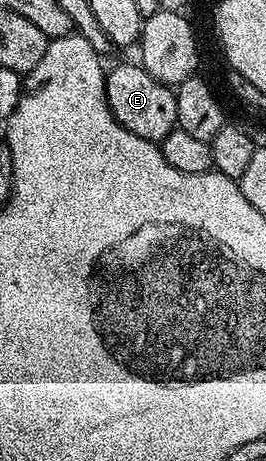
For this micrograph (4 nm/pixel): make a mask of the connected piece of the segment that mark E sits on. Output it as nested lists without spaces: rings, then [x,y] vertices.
[[[123,62],[106,71],[107,75],[107,107],[113,116],[129,132],[141,136],[141,140],[161,144],[169,132],[173,132],[179,125],[177,116],[177,100],[175,90],[158,82],[142,64],[135,66],[131,62]]]

